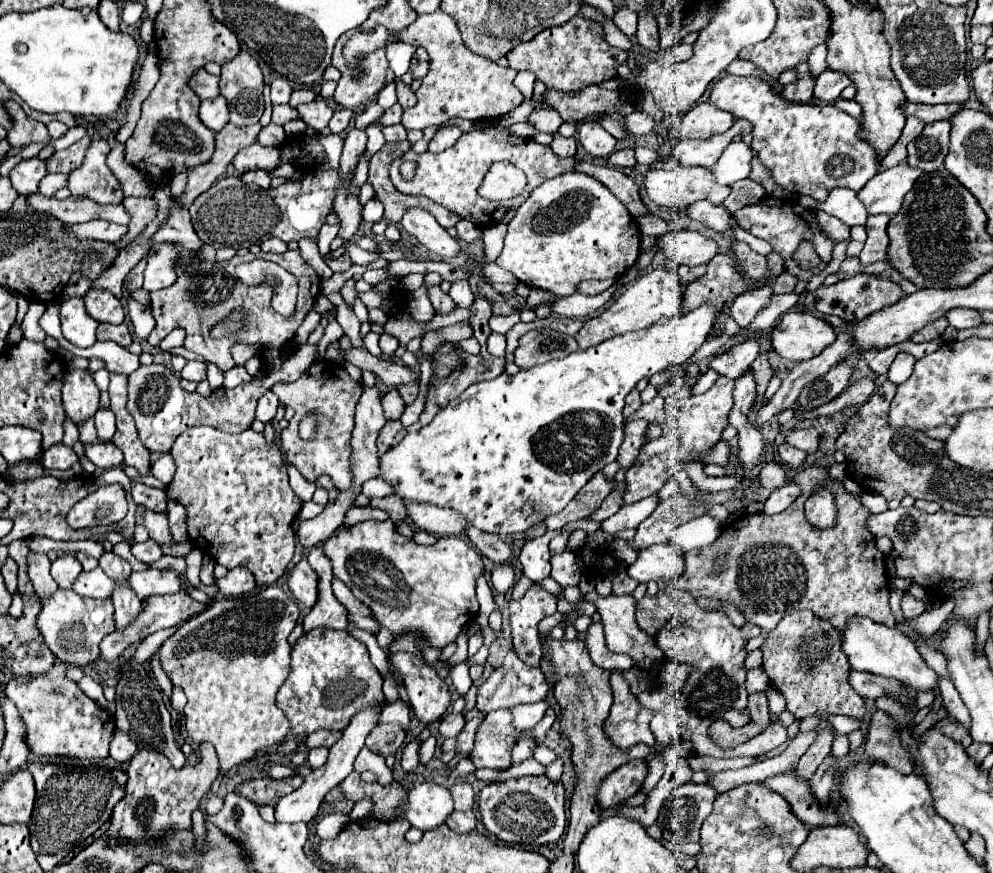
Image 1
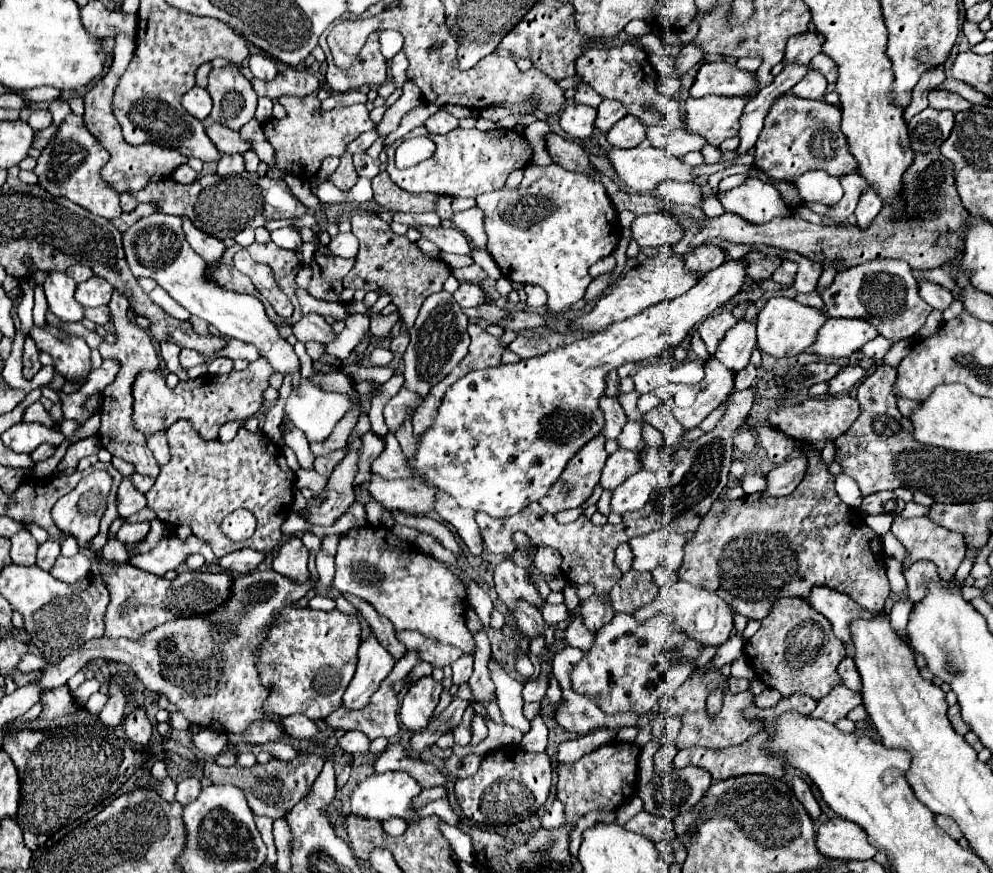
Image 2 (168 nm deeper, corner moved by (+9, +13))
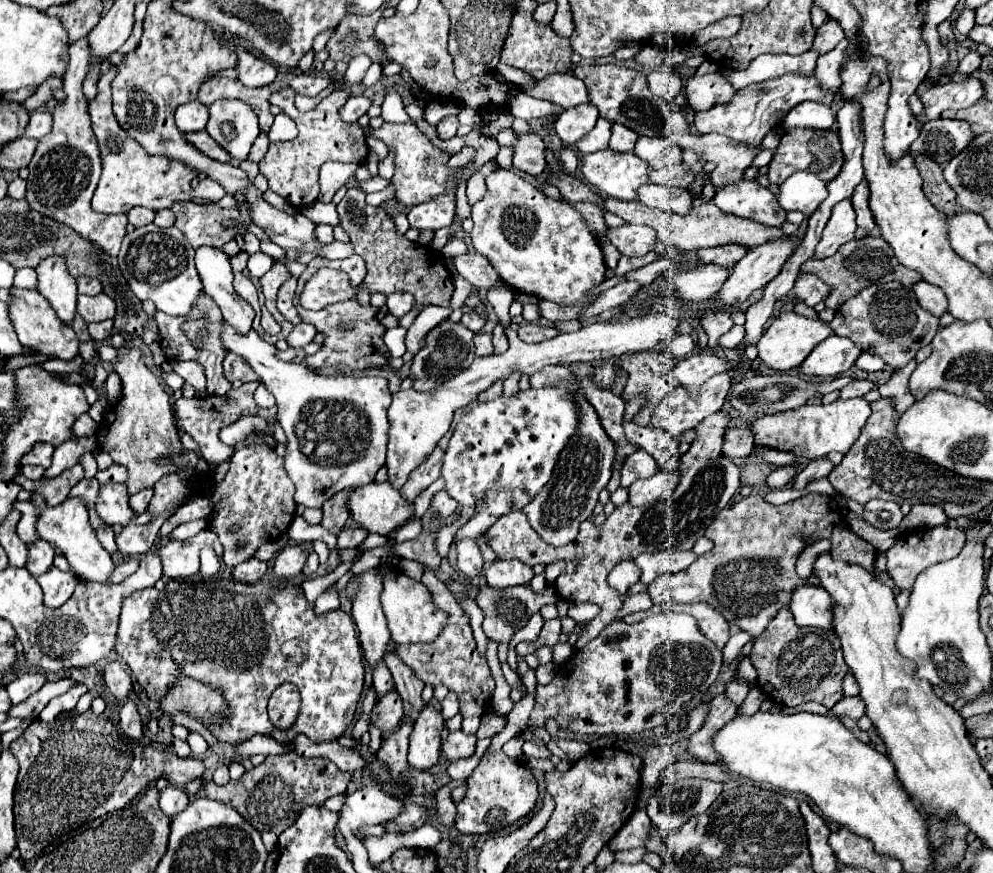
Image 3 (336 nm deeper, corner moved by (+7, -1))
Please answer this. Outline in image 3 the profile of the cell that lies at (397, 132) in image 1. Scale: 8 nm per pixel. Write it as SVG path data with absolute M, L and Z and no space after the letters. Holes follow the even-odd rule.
M325 163L321 167L321 195L319 199L321 201L331 201L331 197L335 195L335 191L345 185L351 177L355 177L355 171L359 169L359 165L353 165L353 163Z

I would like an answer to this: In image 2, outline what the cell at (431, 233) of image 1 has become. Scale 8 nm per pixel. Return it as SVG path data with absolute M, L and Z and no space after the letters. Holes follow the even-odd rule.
M419 225L419 229L421 229L423 237L433 241L441 251L471 257L471 243L461 231L457 231L453 227L449 227L449 229L439 227L437 229L437 227L425 227L425 225Z

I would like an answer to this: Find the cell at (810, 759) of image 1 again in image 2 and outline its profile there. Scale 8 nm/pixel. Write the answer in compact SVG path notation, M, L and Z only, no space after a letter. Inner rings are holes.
M843 683L837 685L825 699L817 703L817 709L811 713L811 717L819 717L829 723L837 723L841 717L845 717L853 707L861 703L861 693L847 689Z

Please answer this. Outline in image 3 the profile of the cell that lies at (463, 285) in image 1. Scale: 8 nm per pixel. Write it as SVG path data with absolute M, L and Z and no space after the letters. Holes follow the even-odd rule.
M471 311L471 313L465 313L463 317L461 317L461 323L467 327L467 329L471 329L473 333L479 333L479 329L485 325L485 321L479 317L479 313L475 313L475 311Z

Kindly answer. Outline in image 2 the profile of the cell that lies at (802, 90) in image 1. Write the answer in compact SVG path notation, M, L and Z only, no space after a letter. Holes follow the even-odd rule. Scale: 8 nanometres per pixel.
M805 31L799 35L789 37L787 49L785 49L785 59L787 61L797 61L797 63L811 63L811 59L821 53L823 37L815 31Z

